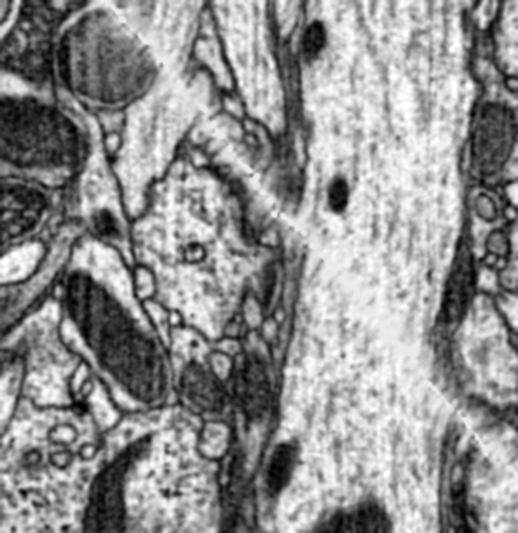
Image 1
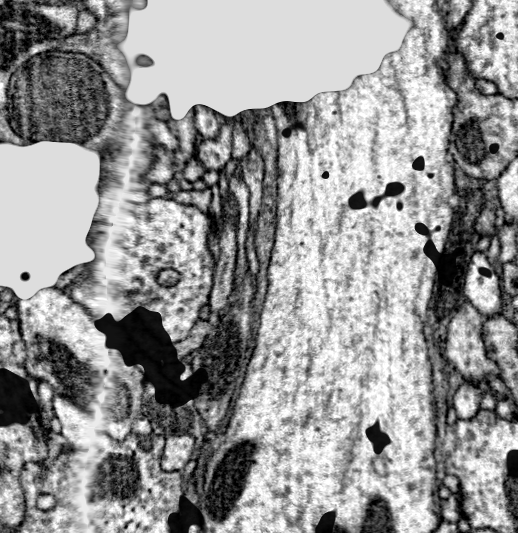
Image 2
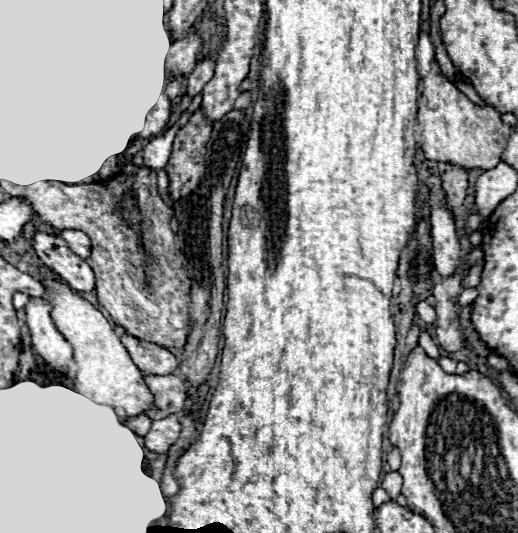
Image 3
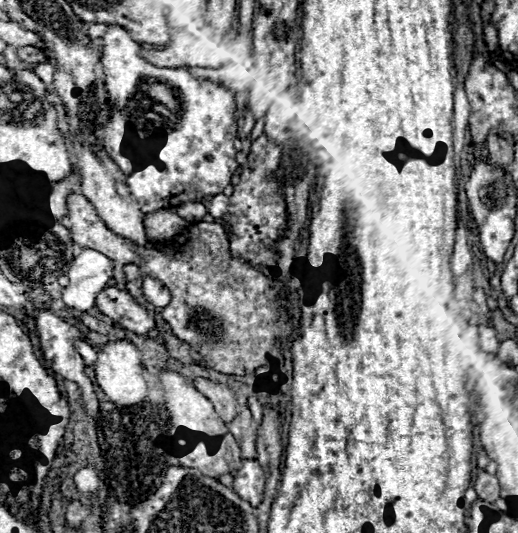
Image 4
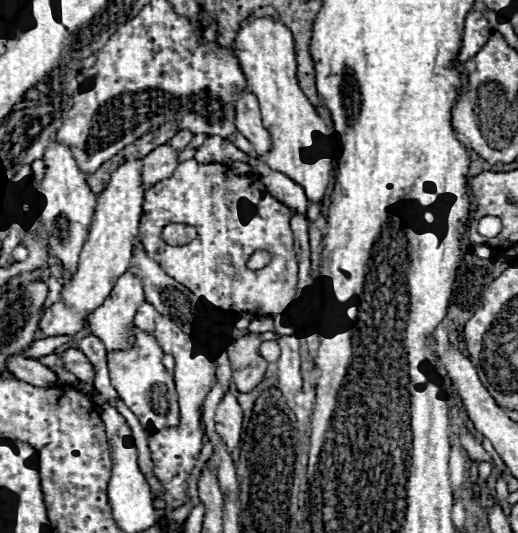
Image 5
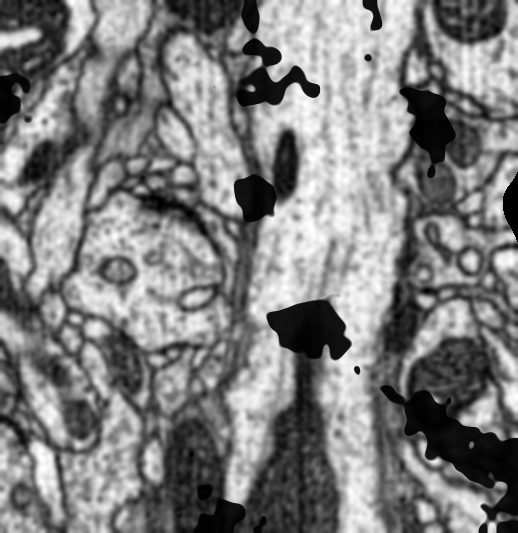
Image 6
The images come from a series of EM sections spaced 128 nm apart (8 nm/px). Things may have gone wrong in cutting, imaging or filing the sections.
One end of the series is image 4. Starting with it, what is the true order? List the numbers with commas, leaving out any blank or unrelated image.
4, 3, 2, 1, 6, 5

